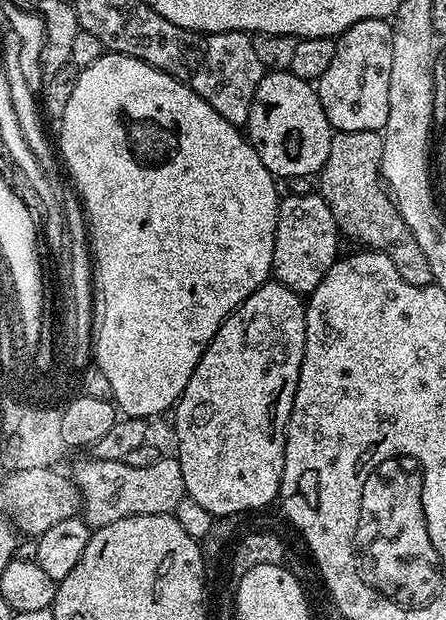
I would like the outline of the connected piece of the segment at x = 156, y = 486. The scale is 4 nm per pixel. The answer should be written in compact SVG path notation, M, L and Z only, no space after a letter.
M161 456L147 468L133 468L125 461L86 458L86 462L79 463L71 471L71 477L81 495L83 519L91 528L115 524L115 520L136 514L173 514L179 500L187 496L183 472L176 457Z

